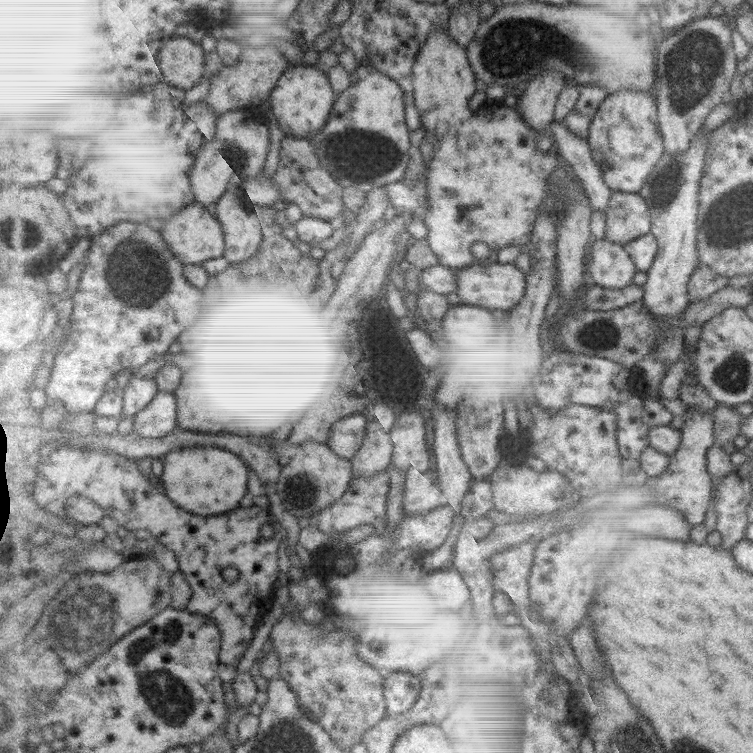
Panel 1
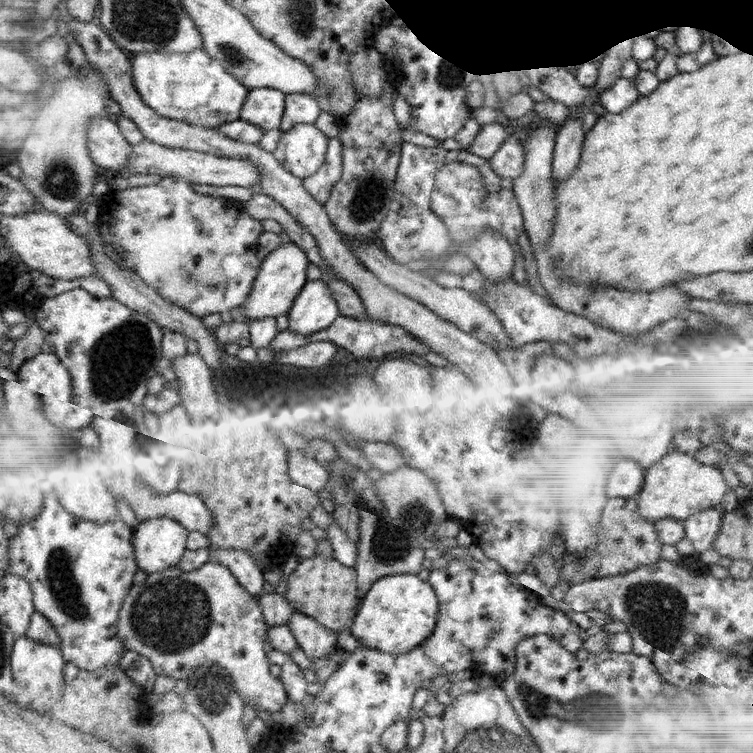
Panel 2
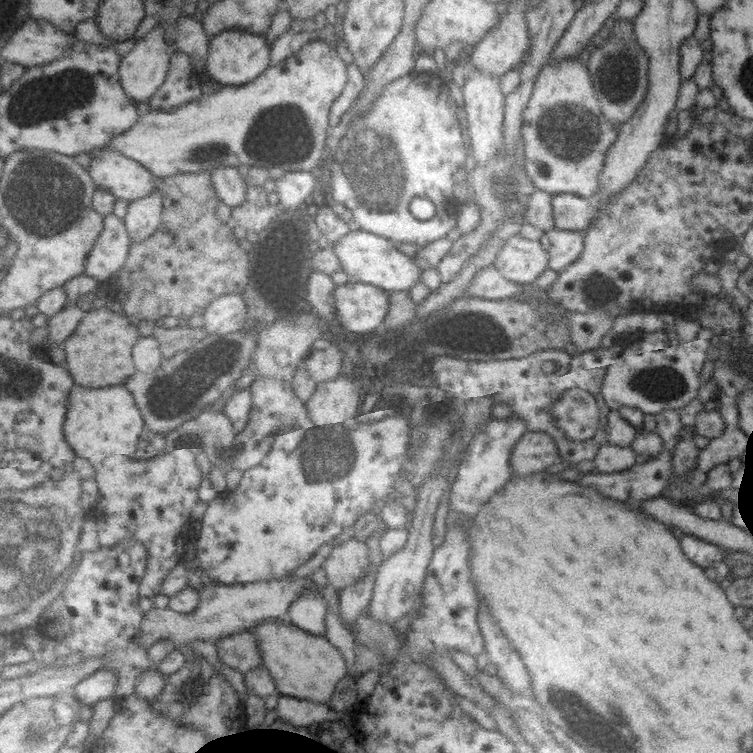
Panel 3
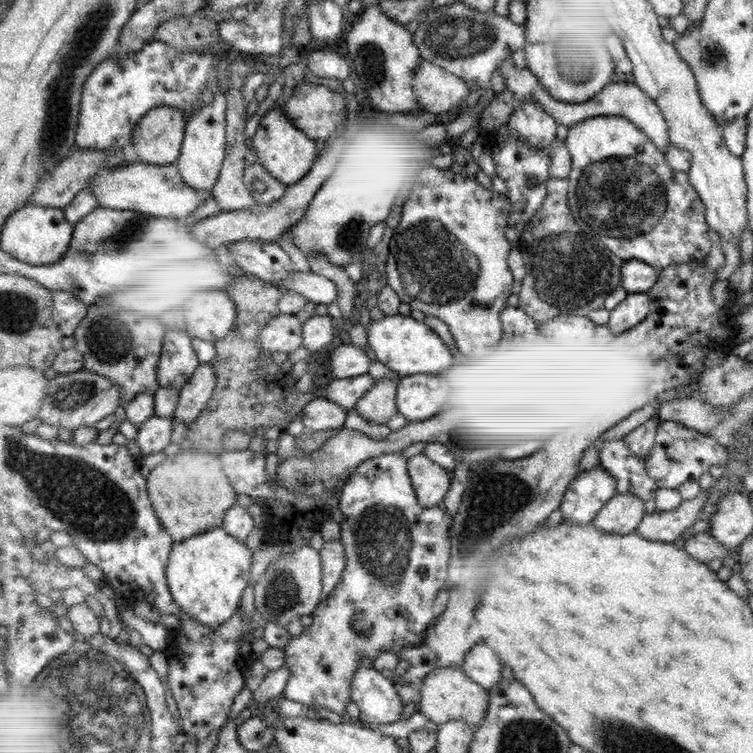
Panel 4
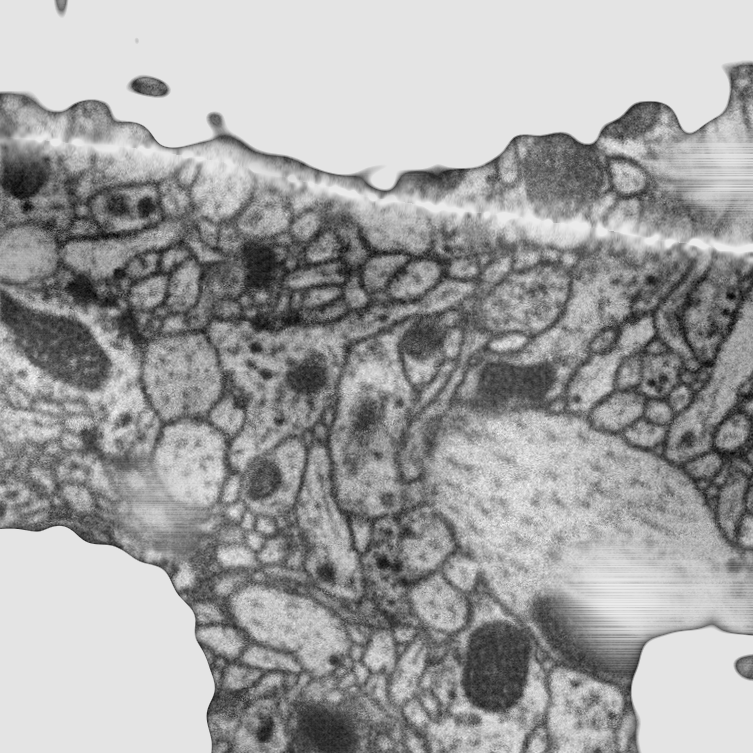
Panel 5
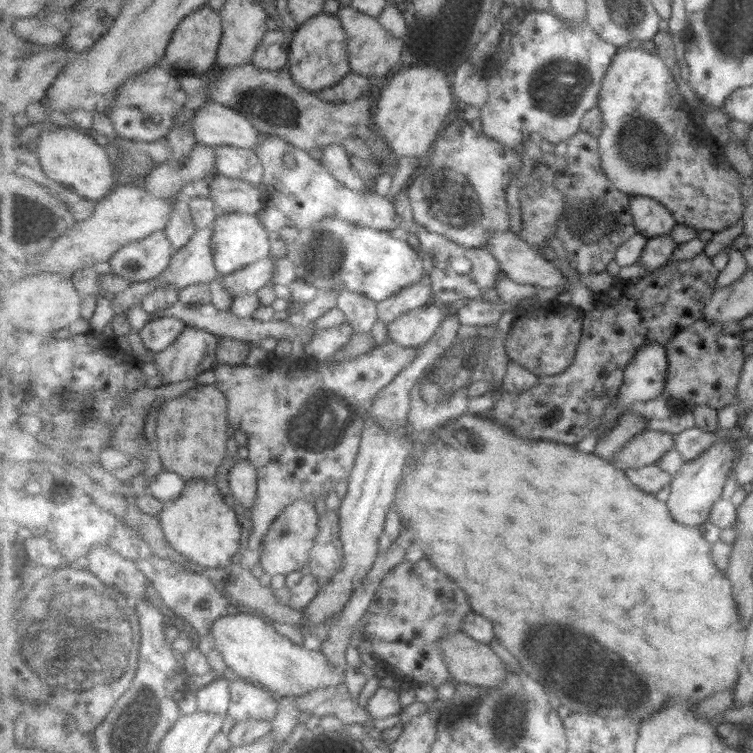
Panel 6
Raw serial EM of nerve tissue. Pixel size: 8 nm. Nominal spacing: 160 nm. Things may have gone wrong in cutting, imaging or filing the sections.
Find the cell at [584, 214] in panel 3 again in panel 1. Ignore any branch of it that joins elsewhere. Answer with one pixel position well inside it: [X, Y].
[628, 217]

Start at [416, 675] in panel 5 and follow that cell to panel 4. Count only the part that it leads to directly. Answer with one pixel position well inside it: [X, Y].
[455, 738]

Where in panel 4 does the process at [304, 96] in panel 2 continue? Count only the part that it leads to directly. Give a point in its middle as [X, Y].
[635, 310]

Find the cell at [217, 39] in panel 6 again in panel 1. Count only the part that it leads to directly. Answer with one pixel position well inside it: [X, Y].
[181, 61]

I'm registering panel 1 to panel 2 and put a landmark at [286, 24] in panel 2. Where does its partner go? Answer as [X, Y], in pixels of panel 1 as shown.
[718, 212]

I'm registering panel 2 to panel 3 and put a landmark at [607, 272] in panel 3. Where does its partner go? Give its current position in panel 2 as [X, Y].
[332, 76]

